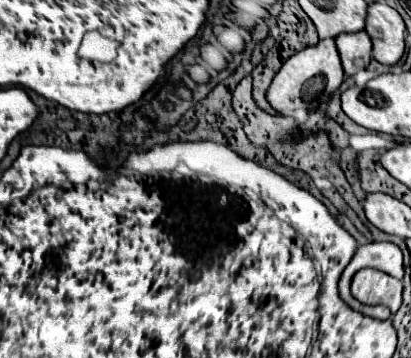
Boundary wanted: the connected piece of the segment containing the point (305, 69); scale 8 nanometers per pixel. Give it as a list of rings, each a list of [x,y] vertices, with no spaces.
[[[334,38],[320,40],[316,46],[308,46],[290,56],[280,72],[274,76],[266,98],[280,114],[292,114],[296,108],[318,108],[328,96],[342,84],[344,68]]]

